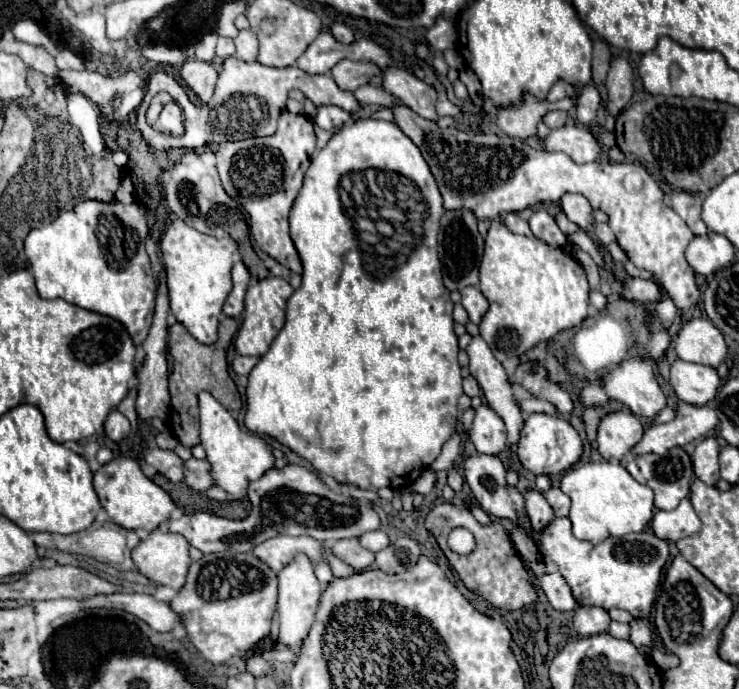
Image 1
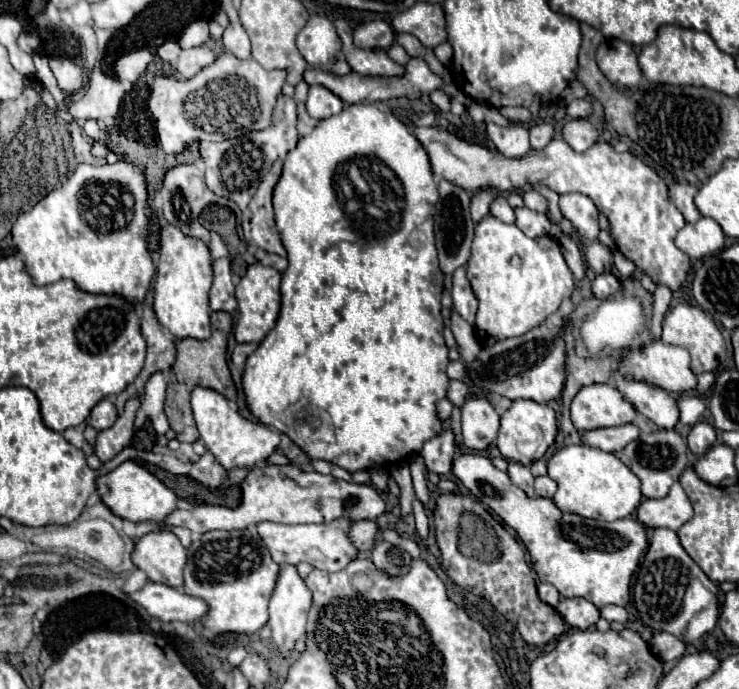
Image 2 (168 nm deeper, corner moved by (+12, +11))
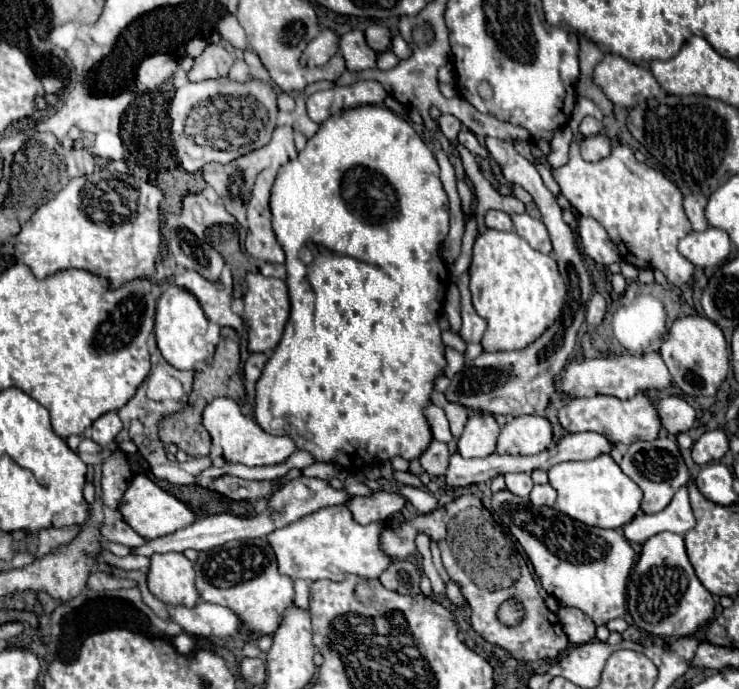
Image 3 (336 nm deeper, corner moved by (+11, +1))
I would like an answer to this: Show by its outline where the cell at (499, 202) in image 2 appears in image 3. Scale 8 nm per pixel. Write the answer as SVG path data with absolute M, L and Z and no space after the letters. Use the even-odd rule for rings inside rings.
M489 210L485 216L485 224L487 224L487 228L495 228L495 230L505 230L505 232L513 230L511 218L501 210Z

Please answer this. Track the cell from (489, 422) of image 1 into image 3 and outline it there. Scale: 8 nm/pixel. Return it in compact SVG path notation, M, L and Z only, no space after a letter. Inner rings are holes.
M473 412L467 426L459 438L459 454L463 458L481 458L495 452L495 442L499 436L499 424L491 414Z

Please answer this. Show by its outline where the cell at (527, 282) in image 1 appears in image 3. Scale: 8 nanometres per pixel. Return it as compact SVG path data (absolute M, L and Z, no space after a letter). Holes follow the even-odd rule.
M487 230L475 240L473 246L473 262L471 262L471 282L469 290L473 296L473 306L481 318L487 320L487 330L481 340L485 352L497 350L521 350L535 342L561 314L565 302L565 282L557 270L557 262L533 250L521 236L515 232L501 232L501 230Z

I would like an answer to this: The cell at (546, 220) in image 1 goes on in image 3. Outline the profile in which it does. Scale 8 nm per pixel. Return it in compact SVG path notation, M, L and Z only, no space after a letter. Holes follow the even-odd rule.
M527 212L525 214L511 214L511 220L515 224L515 230L521 238L525 238L529 242L529 246L533 246L535 250L541 250L545 254L551 254L551 240L549 240L549 232L545 228L545 224L537 218L531 218Z

